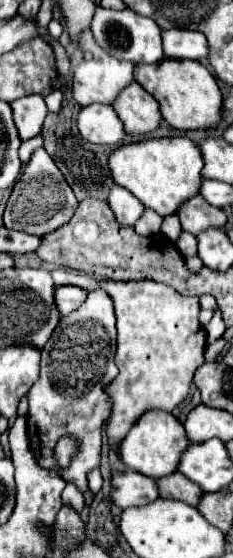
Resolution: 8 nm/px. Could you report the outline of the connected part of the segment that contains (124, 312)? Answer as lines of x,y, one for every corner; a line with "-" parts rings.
63,267
53,271
53,279
56,286
77,285
77,287
83,287
87,291
103,289
103,291
107,291
107,295
115,303
117,333
119,333
115,363
119,367
119,375
115,377
115,381
109,387
113,407
111,407
111,417
107,419
109,465
113,469
113,465
121,463
119,461
119,439
123,439
123,435
127,435
127,431
131,429
131,423
135,423
135,419
139,415
143,415
143,411
163,409
163,411
171,413
179,403
183,403
187,399
193,375
205,363
205,347
207,347
205,329
199,325
199,319
197,319
199,317
199,297
185,297
169,285
149,281
149,279
107,281
107,279
95,279
95,277
89,277
87,273

